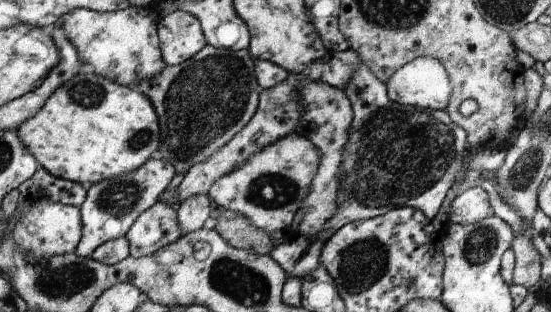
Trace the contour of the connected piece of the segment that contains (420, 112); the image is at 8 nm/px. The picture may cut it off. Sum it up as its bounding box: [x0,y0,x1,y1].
[270,62,466,279]

